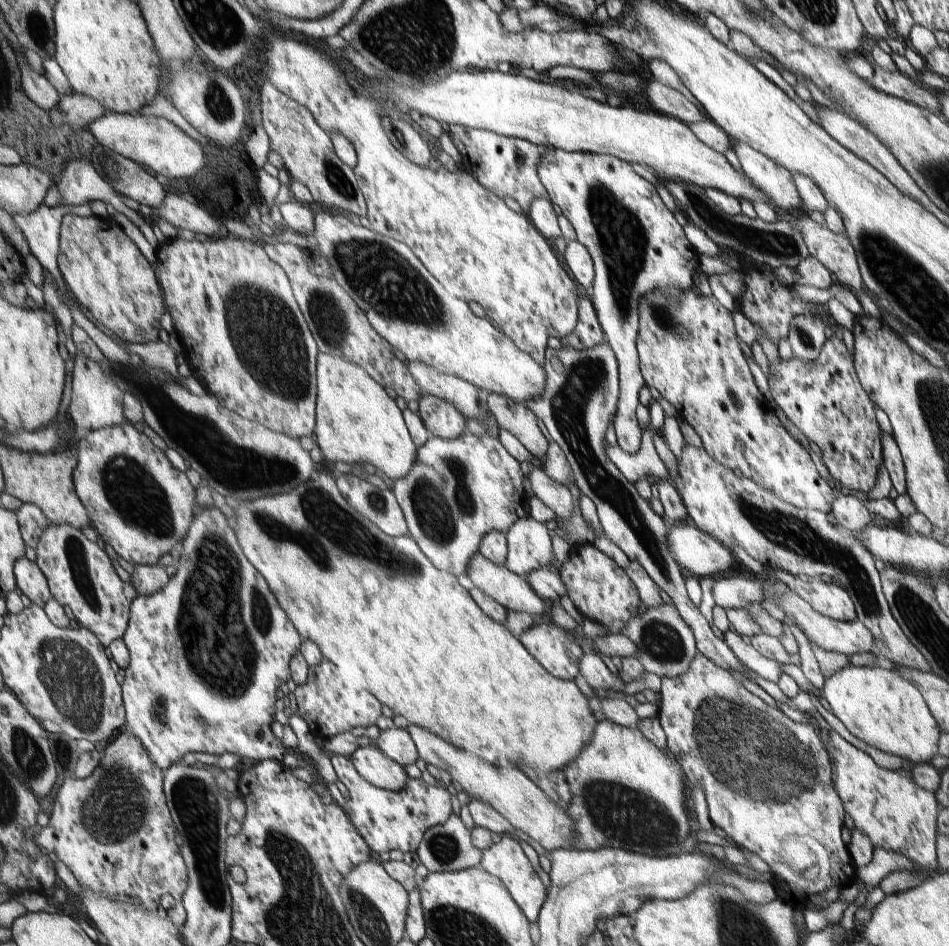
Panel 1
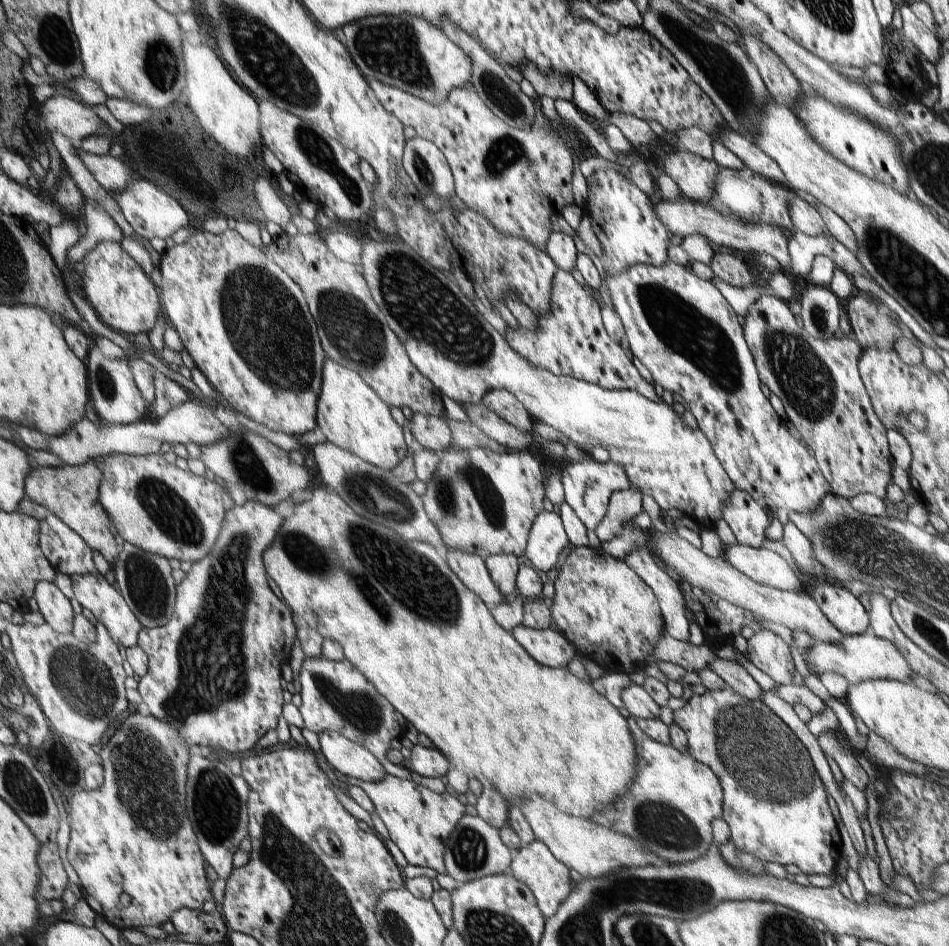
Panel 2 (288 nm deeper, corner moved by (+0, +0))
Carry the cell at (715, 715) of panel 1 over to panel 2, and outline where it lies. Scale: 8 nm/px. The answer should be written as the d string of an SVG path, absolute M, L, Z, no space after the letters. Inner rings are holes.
M725 684L721 690L705 690L701 696L691 696L681 710L673 712L673 724L677 724L677 728L681 728L685 732L685 736L687 736L687 754L693 760L709 766L711 772L717 776L717 780L721 784L721 790L723 790L721 818L729 826L729 842L735 848L739 848L745 854L755 856L761 862L777 862L777 864L781 864L785 868L789 868L793 864L793 866L797 866L799 874L805 874L805 876L811 876L811 874L825 874L825 876L829 876L833 872L835 862L839 862L839 858L843 854L841 854L839 830L837 830L835 820L831 818L831 812L827 808L827 790L825 790L825 786L823 786L823 782L821 782L821 778L819 778L819 774L817 774L817 770L813 766L813 760L811 760L807 748L801 744L801 740L791 732L791 728L775 712L771 712L759 700L747 700L747 698L743 698L741 694L737 694L733 688L727 688L727 684Z

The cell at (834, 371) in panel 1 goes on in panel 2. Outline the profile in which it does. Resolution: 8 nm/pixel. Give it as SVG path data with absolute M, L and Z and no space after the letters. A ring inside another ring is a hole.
M761 294L755 304L749 306L749 312L743 322L743 338L753 354L759 380L781 400L787 420L801 432L801 442L813 454L821 474L825 476L831 494L851 500L857 494L873 494L885 498L885 486L891 480L891 452L887 442L887 428L873 410L873 404L867 396L865 384L859 376L859 356L863 348L853 336L815 340L801 326L795 324L795 316L789 306L783 304L777 296Z

